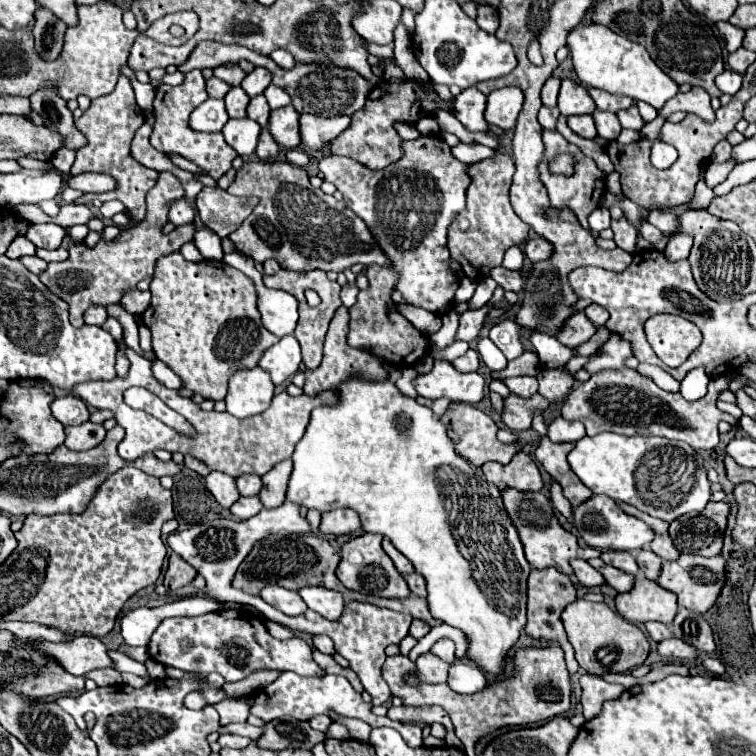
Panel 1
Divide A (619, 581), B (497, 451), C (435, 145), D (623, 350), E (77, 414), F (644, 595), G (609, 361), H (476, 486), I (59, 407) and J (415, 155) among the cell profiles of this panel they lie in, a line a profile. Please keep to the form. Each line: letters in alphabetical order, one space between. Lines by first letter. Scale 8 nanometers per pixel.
A
B
C J
D G
E I
F
H

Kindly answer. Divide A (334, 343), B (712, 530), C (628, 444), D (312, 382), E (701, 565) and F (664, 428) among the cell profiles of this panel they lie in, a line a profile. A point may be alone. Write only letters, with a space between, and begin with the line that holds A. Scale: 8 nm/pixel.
A D
B
C
E
F

